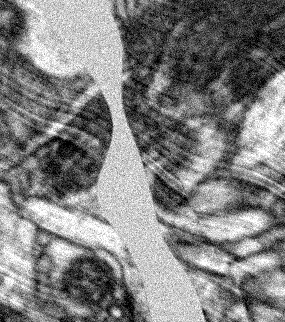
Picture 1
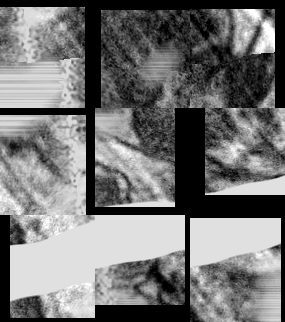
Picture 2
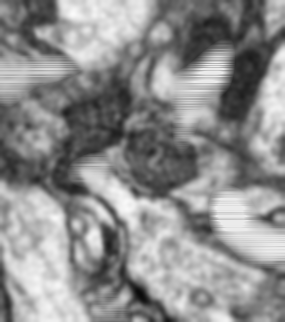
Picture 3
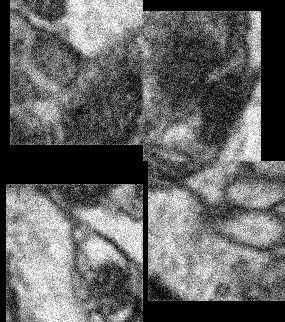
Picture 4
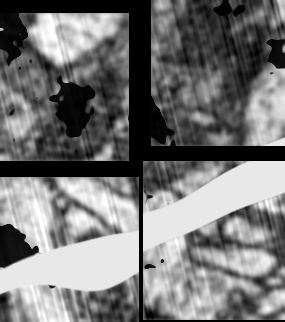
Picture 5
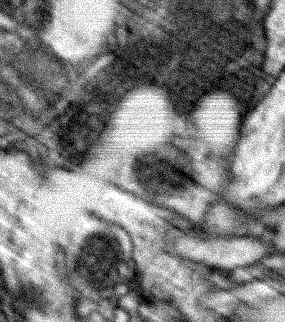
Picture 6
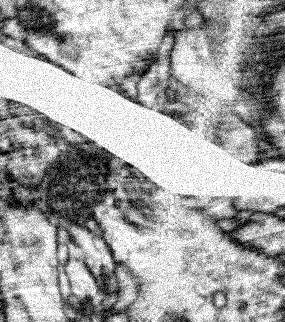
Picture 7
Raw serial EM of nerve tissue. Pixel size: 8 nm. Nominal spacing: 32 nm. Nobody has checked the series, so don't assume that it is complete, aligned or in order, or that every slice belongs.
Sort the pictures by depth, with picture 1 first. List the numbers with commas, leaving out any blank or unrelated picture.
1, 6, 2, 5, 4, 3, 7

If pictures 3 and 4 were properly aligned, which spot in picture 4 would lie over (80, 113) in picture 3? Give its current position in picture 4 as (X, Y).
(95, 111)

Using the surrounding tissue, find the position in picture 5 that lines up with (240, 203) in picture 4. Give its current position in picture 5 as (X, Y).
(239, 237)

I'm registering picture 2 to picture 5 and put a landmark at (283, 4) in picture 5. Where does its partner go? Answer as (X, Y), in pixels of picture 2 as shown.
(246, 23)

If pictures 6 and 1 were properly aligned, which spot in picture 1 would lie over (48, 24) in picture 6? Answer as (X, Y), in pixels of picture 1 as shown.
(25, 36)

